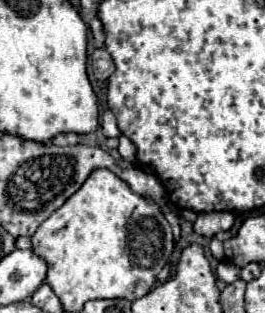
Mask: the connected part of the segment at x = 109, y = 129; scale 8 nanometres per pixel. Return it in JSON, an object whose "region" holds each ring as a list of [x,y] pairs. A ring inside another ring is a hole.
{"region":[[[106,110],[104,116],[102,116],[102,132],[104,132],[106,136],[120,136],[120,130],[118,130],[118,126],[116,126],[116,118],[112,116],[110,110]]]}

